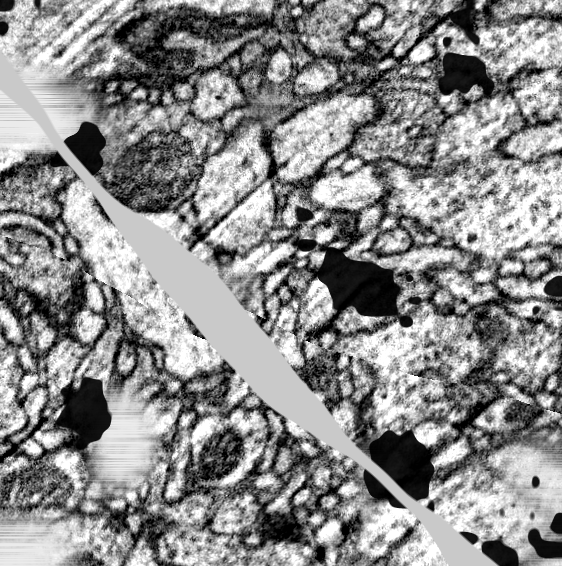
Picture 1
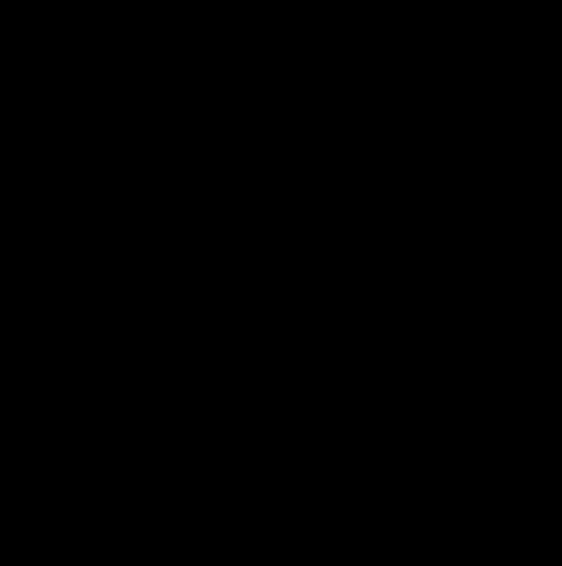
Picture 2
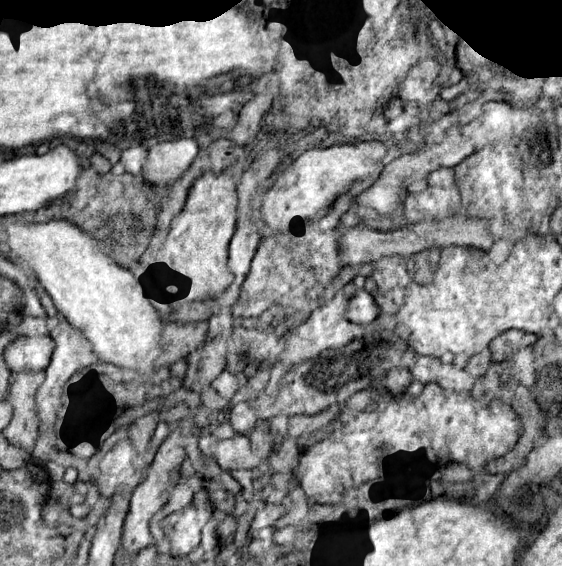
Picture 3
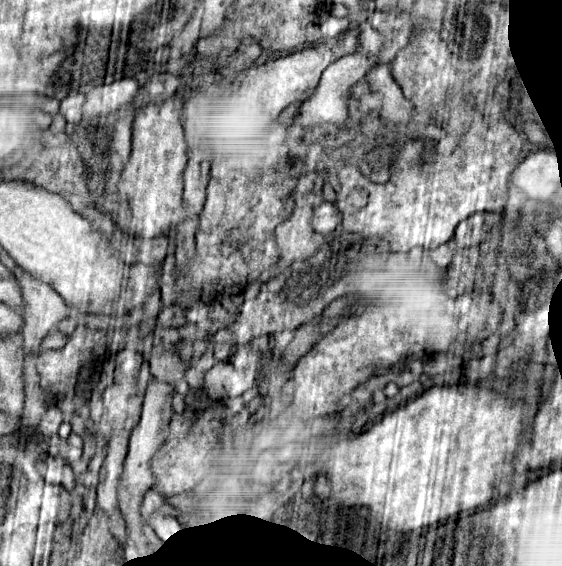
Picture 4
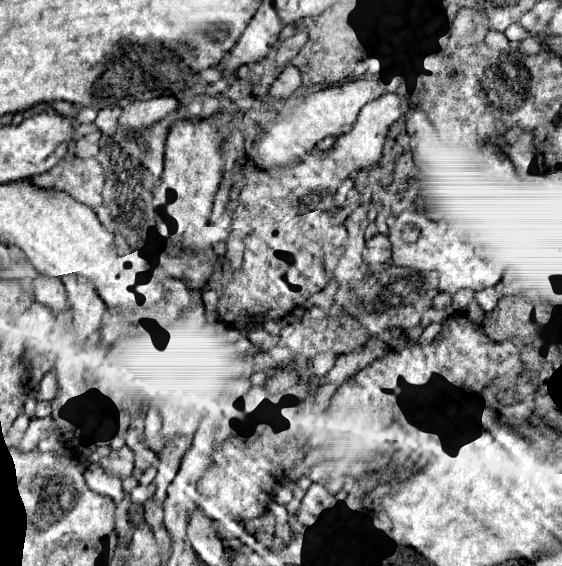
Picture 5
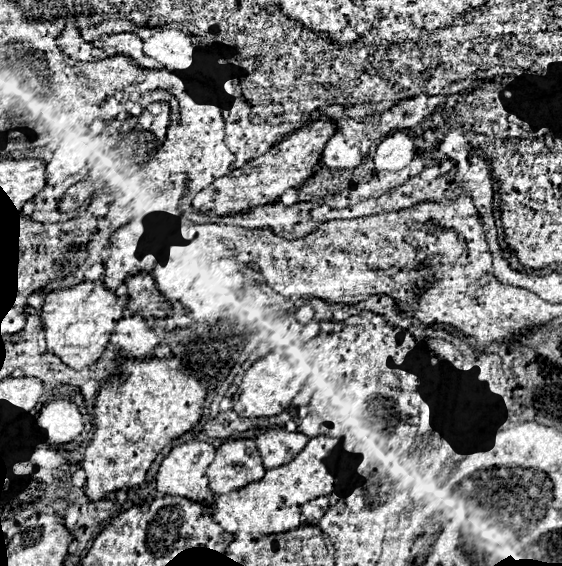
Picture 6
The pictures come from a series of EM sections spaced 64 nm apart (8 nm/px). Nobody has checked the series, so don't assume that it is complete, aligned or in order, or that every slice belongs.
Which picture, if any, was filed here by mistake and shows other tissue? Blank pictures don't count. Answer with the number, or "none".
6

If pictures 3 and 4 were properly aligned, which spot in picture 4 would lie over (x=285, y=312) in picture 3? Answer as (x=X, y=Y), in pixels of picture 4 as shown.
(x=248, y=233)

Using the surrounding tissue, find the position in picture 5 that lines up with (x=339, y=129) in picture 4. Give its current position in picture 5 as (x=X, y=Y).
(x=371, y=167)

